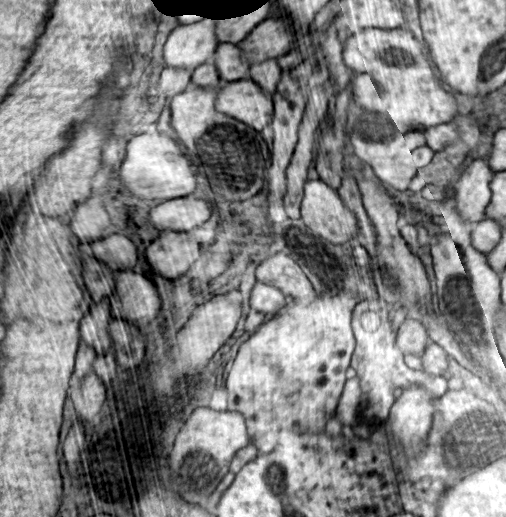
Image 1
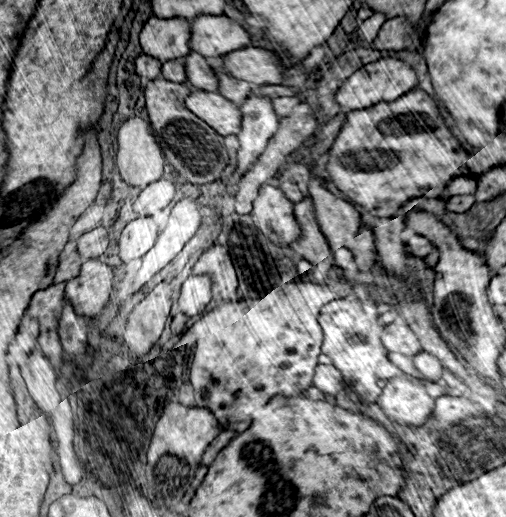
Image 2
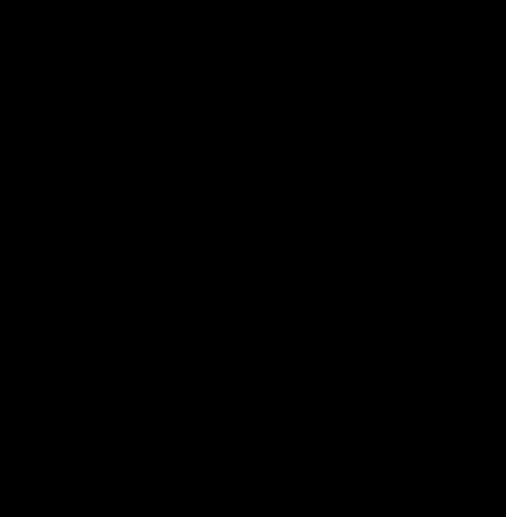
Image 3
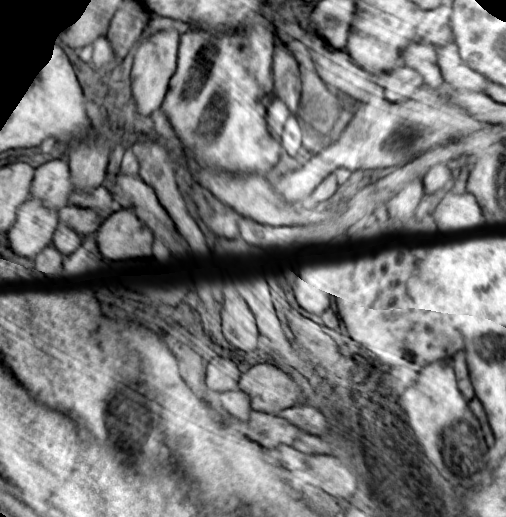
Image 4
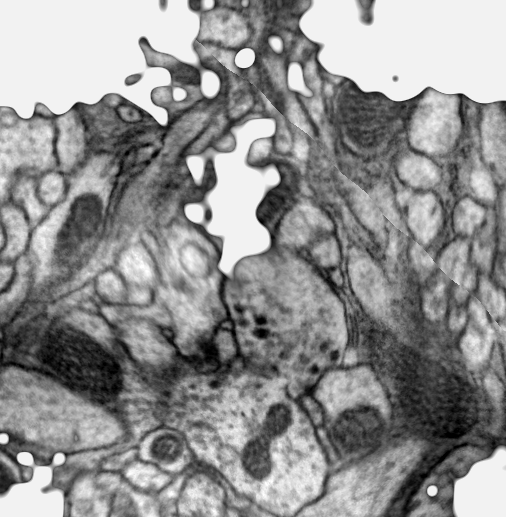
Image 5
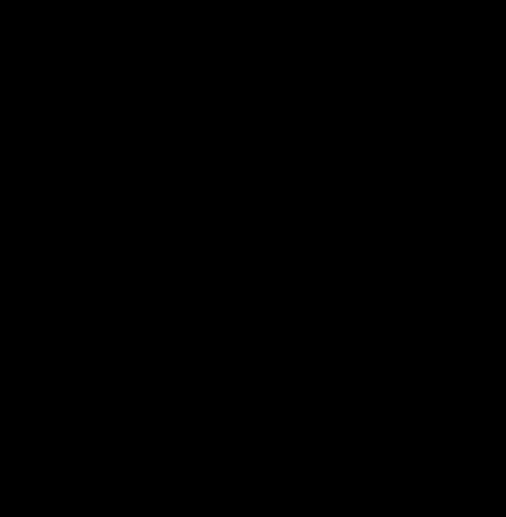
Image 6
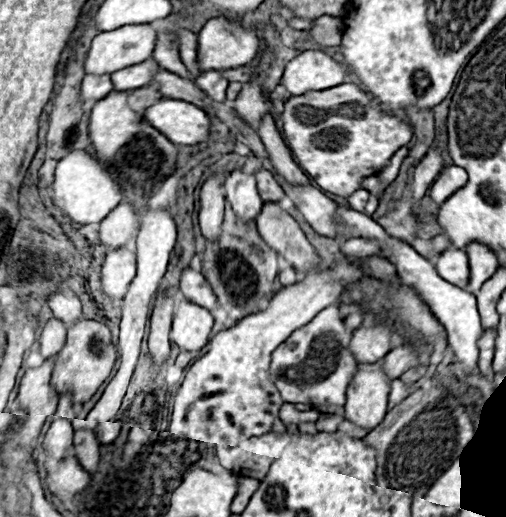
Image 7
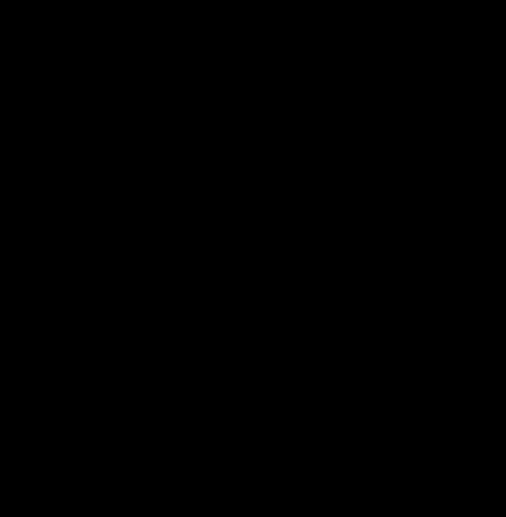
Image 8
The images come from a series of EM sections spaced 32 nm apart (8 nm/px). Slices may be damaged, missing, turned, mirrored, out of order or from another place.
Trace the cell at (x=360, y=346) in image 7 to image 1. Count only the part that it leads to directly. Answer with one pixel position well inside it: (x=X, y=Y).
(x=412, y=337)

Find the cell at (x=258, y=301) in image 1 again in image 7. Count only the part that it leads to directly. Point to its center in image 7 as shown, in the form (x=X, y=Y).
(x=192, y=327)

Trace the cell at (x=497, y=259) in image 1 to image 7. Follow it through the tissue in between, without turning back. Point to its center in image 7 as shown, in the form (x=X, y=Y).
(x=483, y=260)

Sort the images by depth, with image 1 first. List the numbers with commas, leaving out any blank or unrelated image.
1, 5, 2, 4, 7

